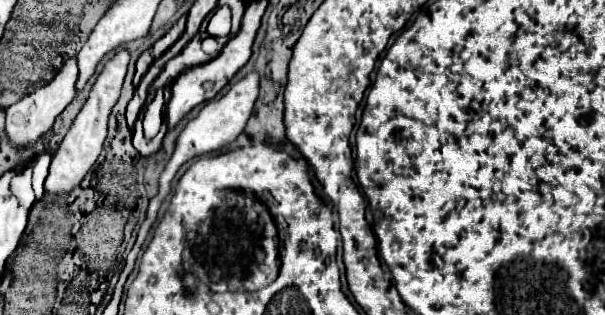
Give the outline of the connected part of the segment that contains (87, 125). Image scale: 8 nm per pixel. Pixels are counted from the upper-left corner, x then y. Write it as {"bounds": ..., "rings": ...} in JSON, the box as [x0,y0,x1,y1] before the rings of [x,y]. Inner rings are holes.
{"bounds":[46,50,130,198],"rings":[[[120,50],[112,60],[106,62],[106,68],[96,78],[84,108],[80,110],[80,114],[76,116],[70,132],[64,136],[62,144],[58,146],[58,152],[52,158],[50,172],[48,172],[48,178],[46,178],[46,194],[50,194],[52,198],[68,196],[76,186],[80,186],[80,182],[92,170],[100,152],[104,150],[104,144],[108,140],[108,118],[110,118],[112,108],[116,106],[116,102],[120,98],[120,90],[122,90],[124,76],[126,76],[126,70],[128,70],[128,60],[130,60],[128,50]]]}

